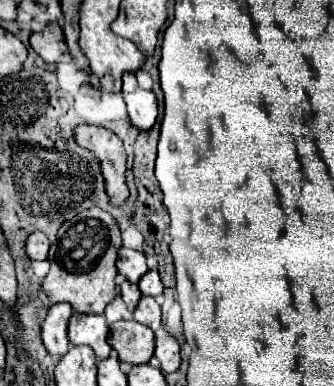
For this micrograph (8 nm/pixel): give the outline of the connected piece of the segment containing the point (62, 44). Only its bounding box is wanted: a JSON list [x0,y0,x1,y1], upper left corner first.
[30,23,72,63]

